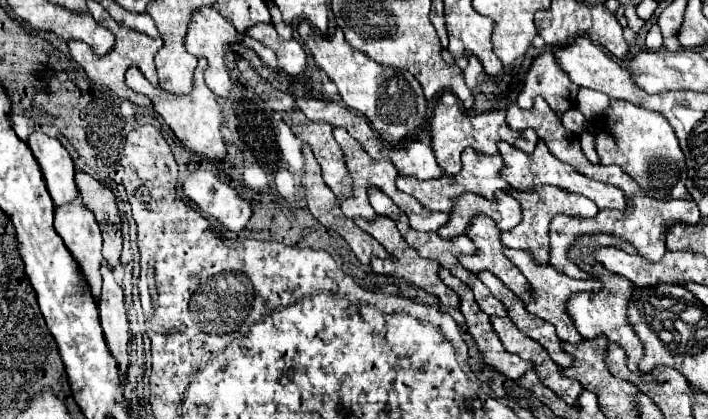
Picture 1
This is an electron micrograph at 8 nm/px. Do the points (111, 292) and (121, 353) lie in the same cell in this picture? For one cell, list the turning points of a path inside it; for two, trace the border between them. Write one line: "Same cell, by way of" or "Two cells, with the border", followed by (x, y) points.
Same cell, by way of (115, 323)

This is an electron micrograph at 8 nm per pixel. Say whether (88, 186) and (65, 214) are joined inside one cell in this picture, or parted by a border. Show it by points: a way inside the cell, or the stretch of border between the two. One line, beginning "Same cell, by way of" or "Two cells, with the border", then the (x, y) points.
Two cells, with the border (79, 196), (82, 198), (84, 205), (92, 210), (98, 222), (103, 239), (102, 255), (104, 256), (104, 261)

